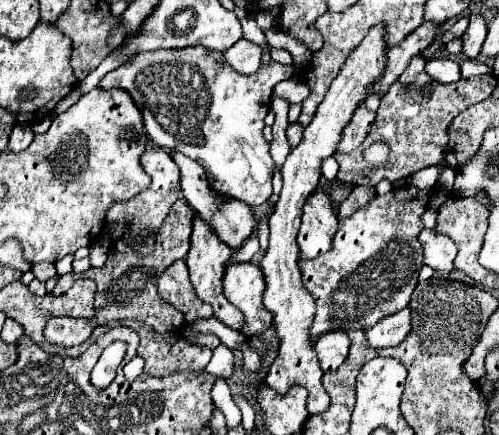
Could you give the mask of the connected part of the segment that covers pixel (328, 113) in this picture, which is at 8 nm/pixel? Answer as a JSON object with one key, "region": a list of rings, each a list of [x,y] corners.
{"region":[[[382,25],[372,27],[370,33],[364,37],[364,41],[358,47],[360,49],[352,51],[346,65],[342,67],[338,77],[332,81],[324,101],[318,105],[318,111],[316,111],[312,123],[304,129],[304,139],[286,157],[286,163],[282,167],[284,187],[282,187],[278,203],[274,205],[274,213],[270,215],[270,241],[268,241],[266,253],[260,261],[260,269],[262,269],[264,281],[266,281],[264,307],[274,315],[274,327],[276,327],[276,339],[278,339],[276,359],[268,367],[264,381],[268,387],[276,389],[278,393],[286,393],[286,389],[294,383],[306,387],[308,389],[308,405],[306,407],[308,407],[310,415],[324,413],[330,405],[330,397],[328,397],[326,389],[322,387],[322,369],[318,365],[318,357],[316,357],[316,351],[314,351],[314,345],[310,339],[310,325],[312,325],[316,307],[314,307],[312,295],[308,295],[308,291],[302,285],[302,277],[300,277],[300,269],[298,269],[296,235],[300,229],[300,213],[302,213],[304,201],[318,187],[320,161],[324,157],[330,157],[336,151],[342,129],[348,125],[354,109],[364,99],[368,85],[372,85],[380,77],[380,73],[386,65],[386,43],[384,43]]]}

